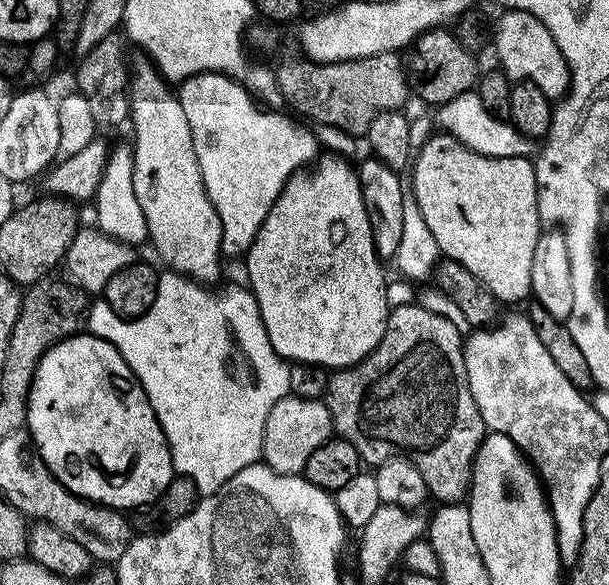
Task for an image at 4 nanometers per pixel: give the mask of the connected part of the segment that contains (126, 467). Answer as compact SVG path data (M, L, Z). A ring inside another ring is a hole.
M90 333L70 335L67 339L52 345L40 358L36 371L33 373L31 388L28 391L25 431L36 452L43 459L43 463L53 473L53 477L57 477L57 481L61 481L61 485L65 485L65 489L69 489L74 495L80 495L81 498L87 499L91 503L102 503L105 507L116 509L134 509L143 503L152 503L158 499L159 494L170 485L173 478L171 450L167 444L165 433L149 405L149 397L143 392L142 385L135 379L134 373L131 372L118 349L112 343L107 343Z

